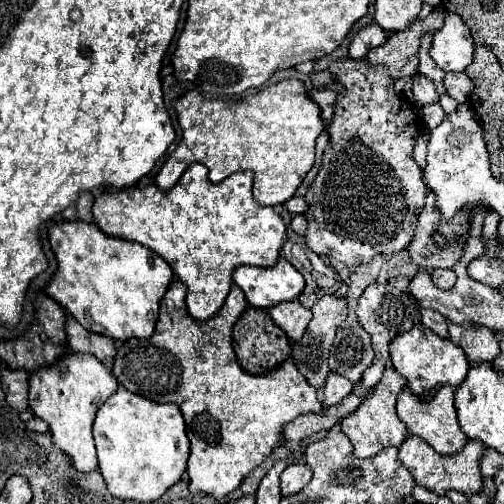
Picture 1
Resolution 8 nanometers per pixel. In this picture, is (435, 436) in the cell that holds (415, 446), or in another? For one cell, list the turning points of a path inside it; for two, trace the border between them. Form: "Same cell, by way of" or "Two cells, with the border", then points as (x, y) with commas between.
Two cells, with the border (408, 434), (421, 437), (441, 455), (458, 453), (461, 449), (464, 449), (468, 438)

